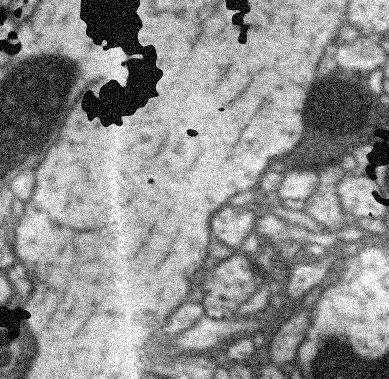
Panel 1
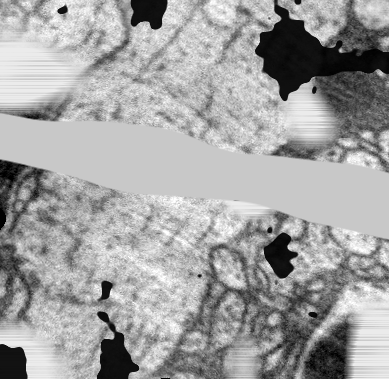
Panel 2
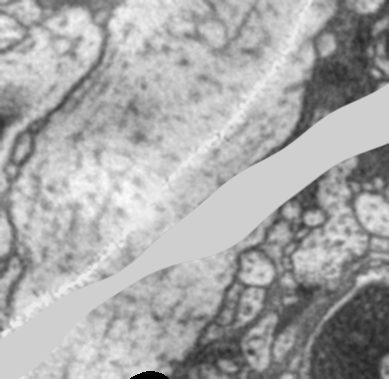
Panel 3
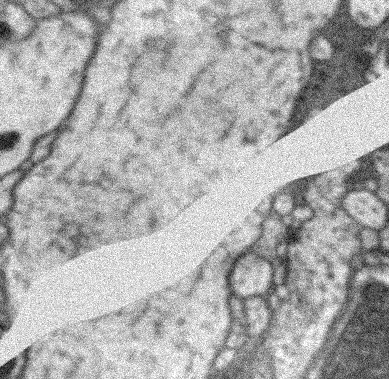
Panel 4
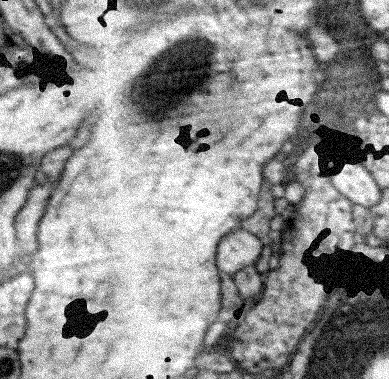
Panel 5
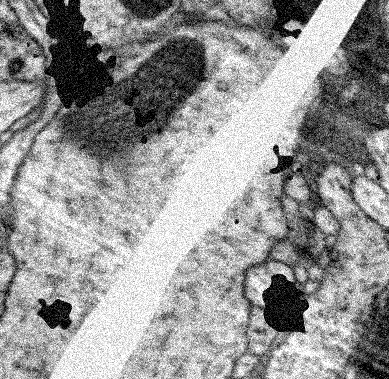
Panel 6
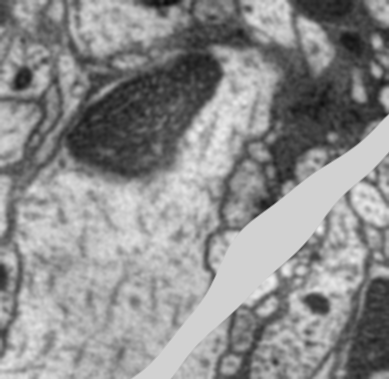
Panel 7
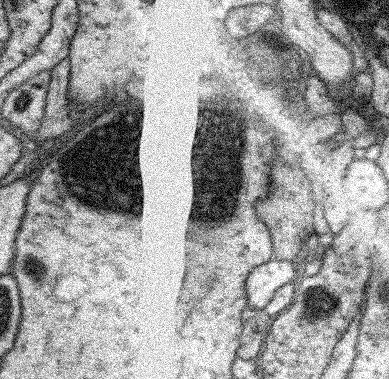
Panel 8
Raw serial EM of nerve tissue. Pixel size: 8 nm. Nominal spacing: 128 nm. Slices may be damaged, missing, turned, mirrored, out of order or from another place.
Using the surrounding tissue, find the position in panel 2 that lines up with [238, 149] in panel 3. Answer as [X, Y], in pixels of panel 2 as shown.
[246, 147]

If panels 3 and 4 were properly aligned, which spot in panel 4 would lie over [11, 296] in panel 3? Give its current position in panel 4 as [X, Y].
[0, 268]

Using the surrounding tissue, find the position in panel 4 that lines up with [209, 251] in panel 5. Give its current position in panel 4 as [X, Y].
[223, 281]

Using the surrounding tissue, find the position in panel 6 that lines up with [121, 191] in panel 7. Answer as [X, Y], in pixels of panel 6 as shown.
[112, 194]

